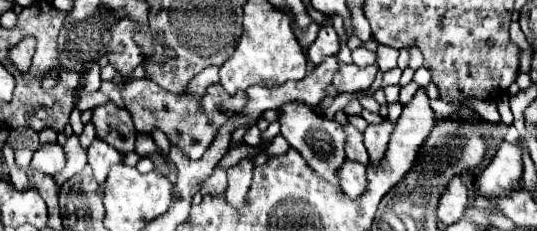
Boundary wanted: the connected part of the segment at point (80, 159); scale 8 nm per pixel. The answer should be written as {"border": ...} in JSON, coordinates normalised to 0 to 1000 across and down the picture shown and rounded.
{"border":[[[134,584],[119,619],[119,662],[123,662],[123,723],[112,749],[101,758],[101,784],[104,784],[108,810],[115,810],[134,758],[153,740],[156,714],[160,714],[160,645],[153,645],[153,628],[149,628],[142,584]]]}

